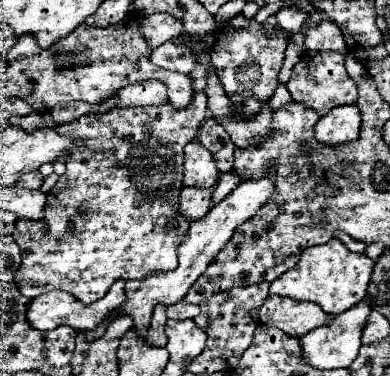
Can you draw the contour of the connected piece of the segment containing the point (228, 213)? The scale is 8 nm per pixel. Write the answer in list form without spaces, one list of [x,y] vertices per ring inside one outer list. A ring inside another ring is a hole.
[[[270,172],[270,176],[264,176],[260,180],[246,180],[242,182],[236,190],[232,190],[220,204],[216,204],[202,220],[198,222],[192,222],[190,224],[190,230],[182,242],[182,246],[178,246],[178,268],[172,270],[172,272],[156,272],[156,274],[150,274],[148,278],[144,280],[126,280],[124,284],[124,290],[126,290],[126,302],[122,304],[122,310],[118,310],[118,314],[112,314],[110,318],[106,318],[106,322],[102,326],[96,326],[94,330],[88,330],[84,332],[86,340],[94,340],[94,338],[100,338],[104,332],[106,332],[106,326],[112,318],[116,316],[132,316],[134,324],[132,324],[132,330],[138,330],[138,336],[144,340],[146,338],[146,332],[150,328],[150,318],[152,318],[152,312],[154,312],[154,306],[162,304],[162,306],[170,306],[174,302],[180,302],[186,292],[190,290],[190,286],[206,272],[208,264],[216,258],[216,254],[226,246],[226,242],[232,238],[236,226],[240,226],[242,222],[246,222],[248,218],[252,218],[260,208],[262,204],[270,198],[270,194],[274,192],[274,174]]]

